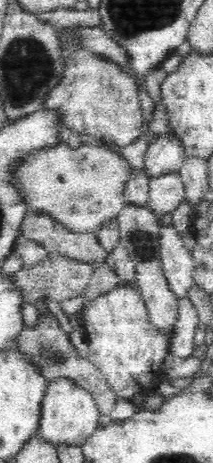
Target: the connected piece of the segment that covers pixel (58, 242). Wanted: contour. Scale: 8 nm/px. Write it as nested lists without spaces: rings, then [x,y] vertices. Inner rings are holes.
[[[26,214],[20,236],[34,240],[51,255],[61,255],[93,265],[104,263],[108,251],[101,245],[97,234],[92,231],[75,233],[53,218]]]

